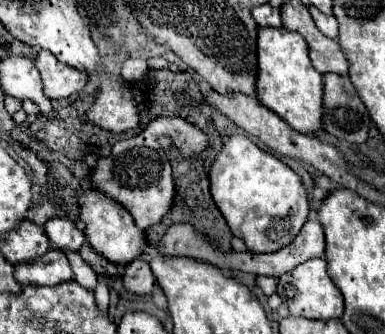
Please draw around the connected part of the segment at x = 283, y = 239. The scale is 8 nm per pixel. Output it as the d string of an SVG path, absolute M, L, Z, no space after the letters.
M230 135L224 139L220 153L210 167L210 191L216 207L224 215L234 237L240 237L252 253L274 253L290 245L308 221L308 193L302 179L280 159L268 155L246 135Z

